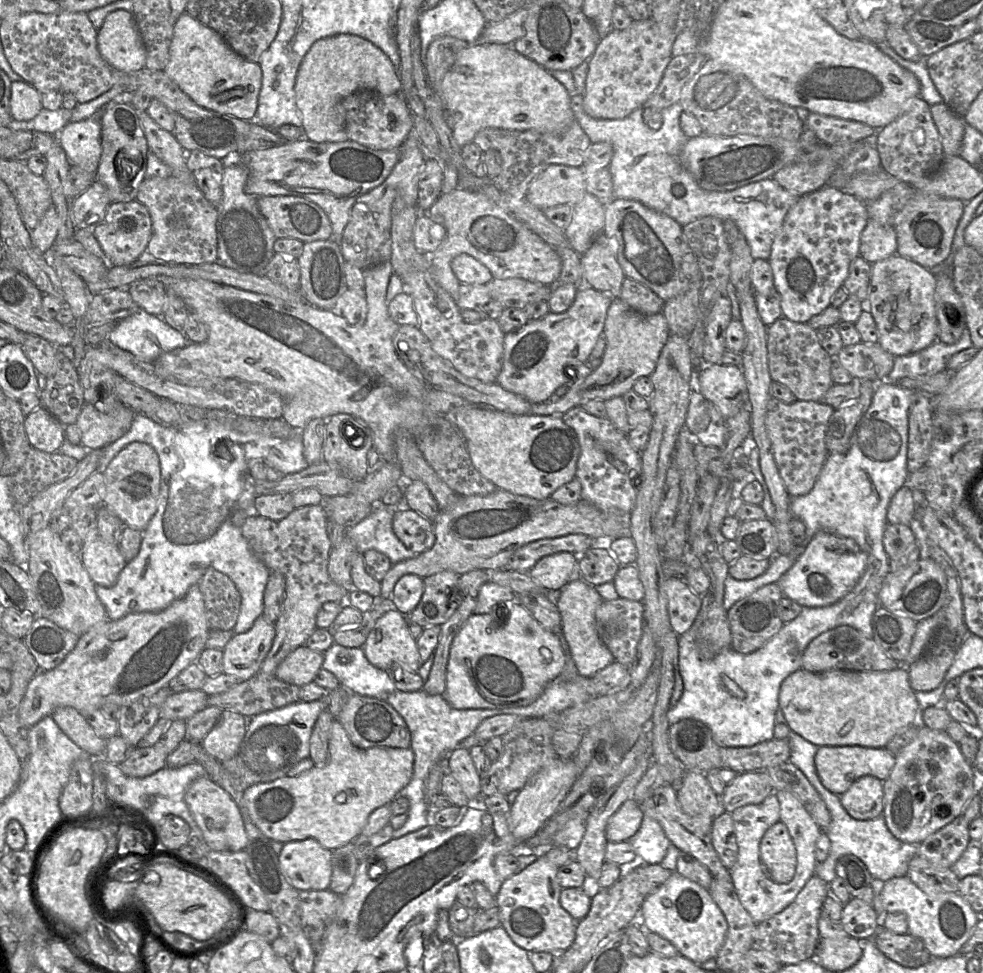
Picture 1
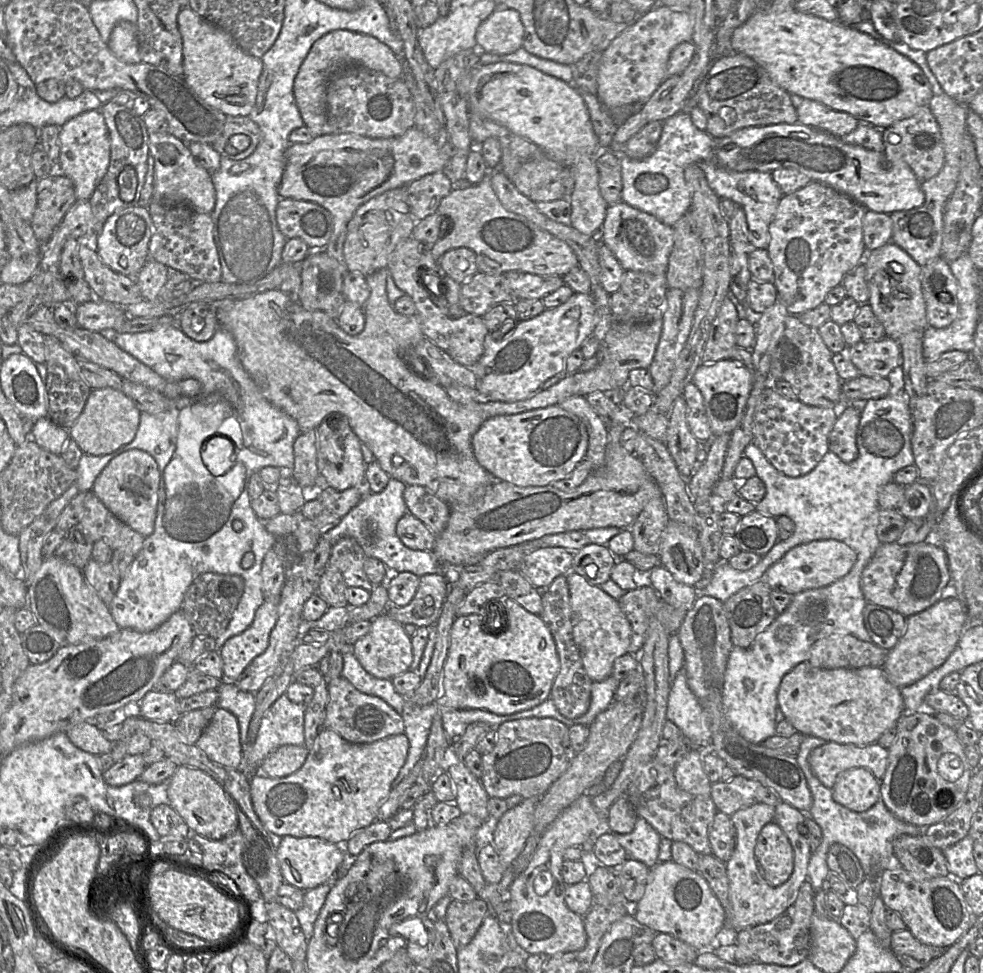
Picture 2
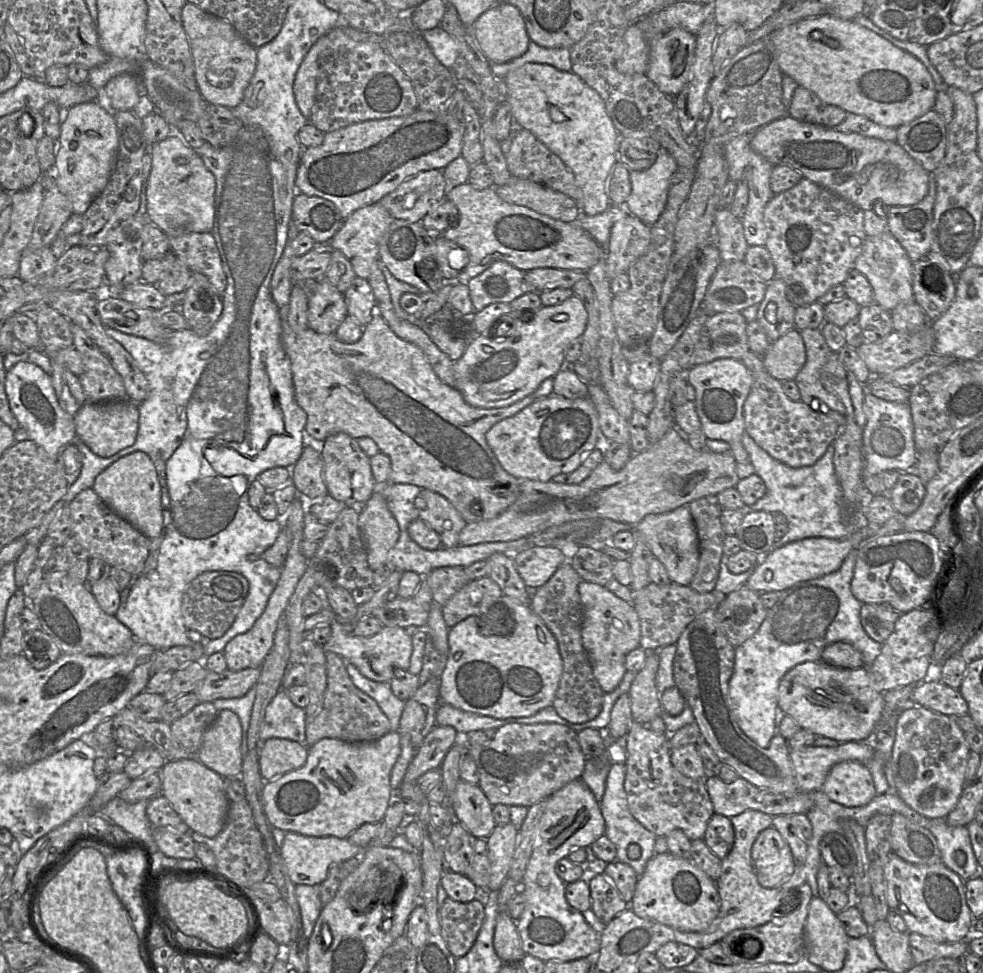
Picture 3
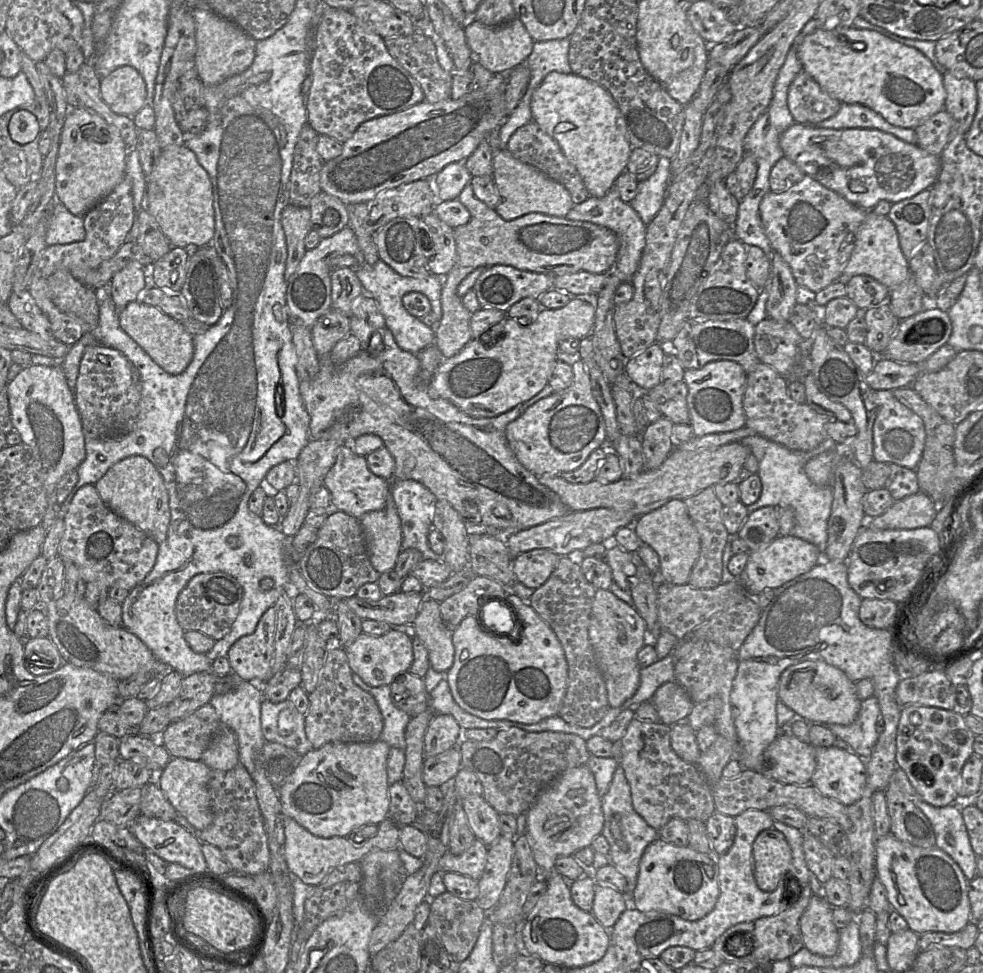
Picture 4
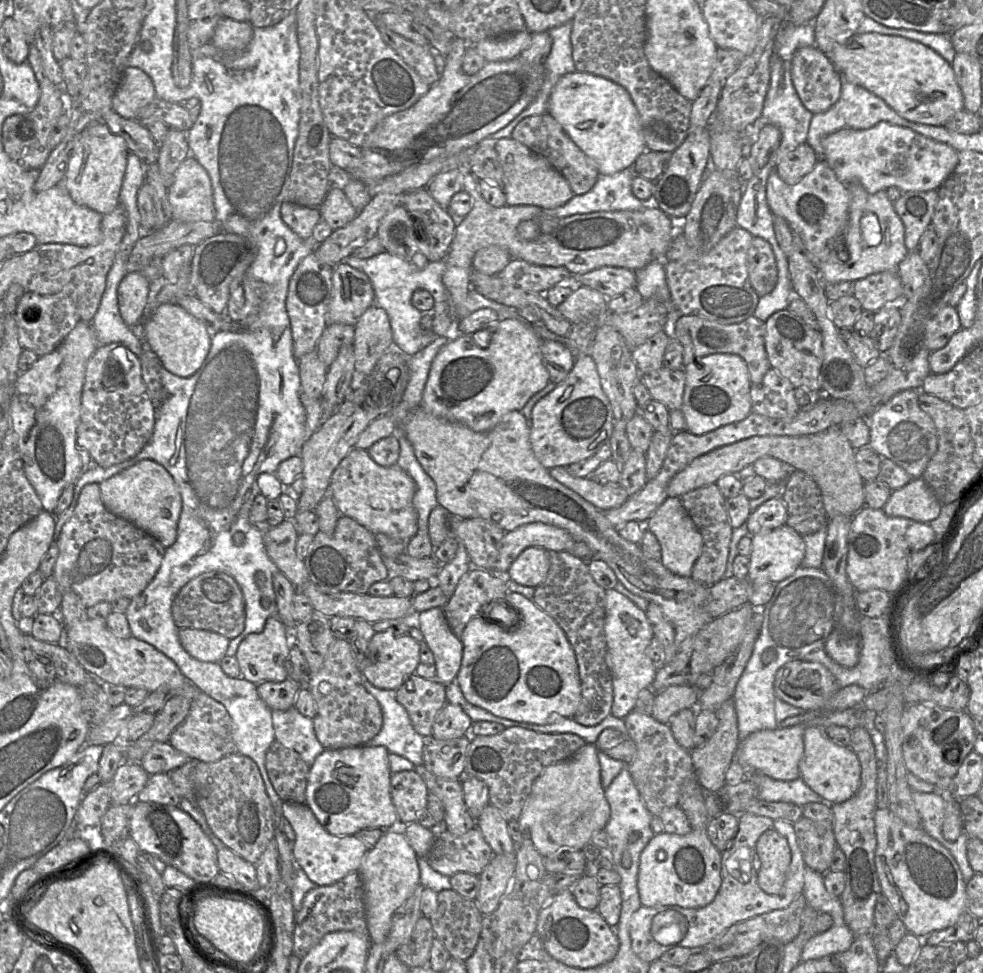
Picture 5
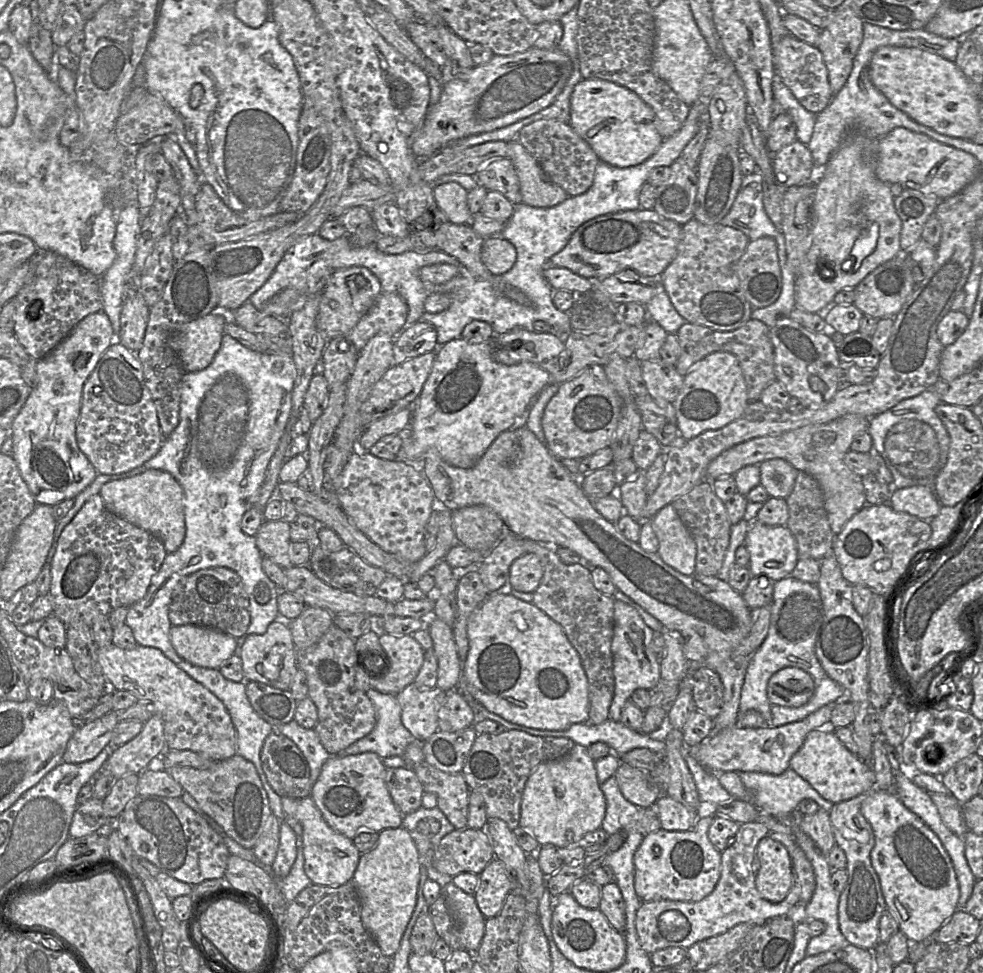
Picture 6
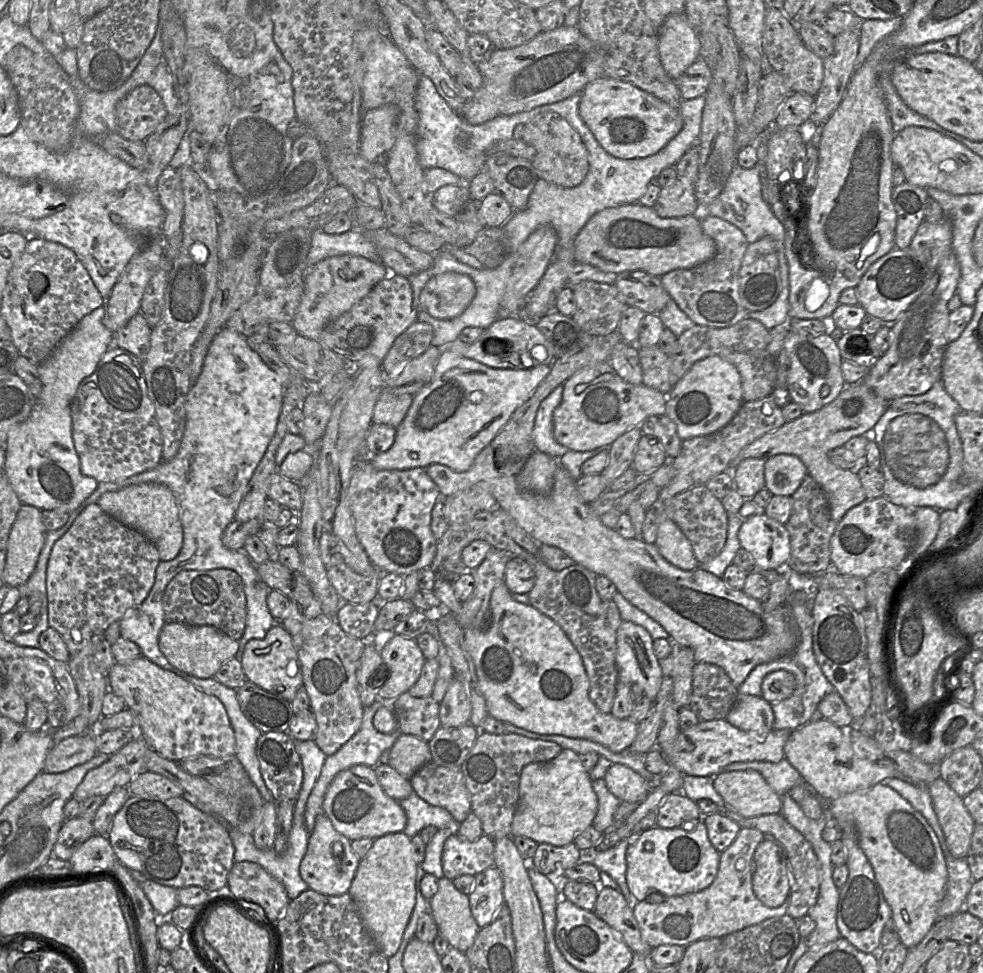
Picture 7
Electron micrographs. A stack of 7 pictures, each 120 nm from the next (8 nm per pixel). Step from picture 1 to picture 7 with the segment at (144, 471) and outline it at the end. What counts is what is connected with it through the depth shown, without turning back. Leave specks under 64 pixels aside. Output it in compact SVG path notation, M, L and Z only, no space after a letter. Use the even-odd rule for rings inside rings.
M159 483L135 484L117 491L105 492L98 499L101 509L147 536L156 546L161 561L178 556L183 545L183 527L176 498L171 489Z

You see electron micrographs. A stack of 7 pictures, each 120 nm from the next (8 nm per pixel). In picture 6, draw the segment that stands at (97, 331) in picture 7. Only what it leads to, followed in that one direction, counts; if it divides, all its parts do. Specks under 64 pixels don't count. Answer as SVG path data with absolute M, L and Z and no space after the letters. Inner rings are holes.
M101 310L86 316L54 350L37 361L38 384L31 390L10 428L12 457L37 504L54 506L63 500L73 499L98 475L78 447L76 424L83 386L114 341L112 325Z

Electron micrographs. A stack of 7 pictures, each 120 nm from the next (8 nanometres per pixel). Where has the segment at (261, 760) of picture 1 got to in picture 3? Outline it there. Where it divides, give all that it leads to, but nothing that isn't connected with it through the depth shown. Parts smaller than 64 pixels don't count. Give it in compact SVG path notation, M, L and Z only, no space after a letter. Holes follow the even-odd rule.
M280 690L265 710L261 741L283 738L311 747L306 739L306 712L293 704L286 690Z

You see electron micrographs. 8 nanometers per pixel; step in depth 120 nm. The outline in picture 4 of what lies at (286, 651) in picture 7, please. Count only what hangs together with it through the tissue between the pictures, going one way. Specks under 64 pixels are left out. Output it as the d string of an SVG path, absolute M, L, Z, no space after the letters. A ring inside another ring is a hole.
M270 607L259 620L252 634L239 638L229 649L232 673L238 678L256 683L265 683L272 674L277 611Z

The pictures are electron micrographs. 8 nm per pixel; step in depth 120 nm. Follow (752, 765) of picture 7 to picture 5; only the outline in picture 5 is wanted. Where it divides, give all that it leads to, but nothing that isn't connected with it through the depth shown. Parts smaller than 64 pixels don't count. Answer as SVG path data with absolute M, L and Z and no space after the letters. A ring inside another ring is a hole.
M755 772L746 776L758 789L758 799L769 802L787 802L803 807L810 802L823 802L801 777L791 781L775 780Z

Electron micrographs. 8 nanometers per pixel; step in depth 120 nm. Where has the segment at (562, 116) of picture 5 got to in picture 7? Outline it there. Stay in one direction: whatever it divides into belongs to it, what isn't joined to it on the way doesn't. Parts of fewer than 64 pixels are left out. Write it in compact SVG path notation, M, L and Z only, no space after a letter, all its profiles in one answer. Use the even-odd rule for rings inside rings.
M601 77L581 92L579 114L599 144L612 156L644 158L663 149L682 129L680 108L673 108L635 85Z

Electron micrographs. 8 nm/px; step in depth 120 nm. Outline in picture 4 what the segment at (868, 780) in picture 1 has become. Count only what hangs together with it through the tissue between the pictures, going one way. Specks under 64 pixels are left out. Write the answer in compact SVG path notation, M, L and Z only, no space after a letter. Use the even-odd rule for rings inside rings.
M816 747L816 767L810 784L822 795L850 806L867 787L866 761L851 750Z

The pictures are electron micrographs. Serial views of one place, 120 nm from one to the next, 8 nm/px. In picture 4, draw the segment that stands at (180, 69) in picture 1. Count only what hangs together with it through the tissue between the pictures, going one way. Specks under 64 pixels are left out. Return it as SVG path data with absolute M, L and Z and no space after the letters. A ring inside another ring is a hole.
M194 8L192 14L196 25L195 69L203 85L218 85L251 66L256 54L255 39L211 9Z

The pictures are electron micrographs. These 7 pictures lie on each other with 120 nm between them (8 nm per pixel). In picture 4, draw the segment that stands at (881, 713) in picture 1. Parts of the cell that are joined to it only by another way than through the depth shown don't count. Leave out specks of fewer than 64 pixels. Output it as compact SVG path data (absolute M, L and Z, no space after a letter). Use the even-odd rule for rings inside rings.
M803 661L787 667L780 676L778 698L788 708L793 710L797 717L809 723L850 725L858 716L862 701L858 698L856 687L847 675L832 665L823 661Z

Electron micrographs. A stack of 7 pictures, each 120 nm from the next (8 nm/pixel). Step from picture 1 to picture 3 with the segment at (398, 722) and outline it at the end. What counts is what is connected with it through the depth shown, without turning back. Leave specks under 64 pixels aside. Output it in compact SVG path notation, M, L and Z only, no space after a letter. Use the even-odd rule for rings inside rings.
M326 652L327 688L322 709L315 717L306 714L306 739L309 746L323 738L346 742L372 742L391 732L390 721L377 702L357 688L351 680L346 661L338 654Z

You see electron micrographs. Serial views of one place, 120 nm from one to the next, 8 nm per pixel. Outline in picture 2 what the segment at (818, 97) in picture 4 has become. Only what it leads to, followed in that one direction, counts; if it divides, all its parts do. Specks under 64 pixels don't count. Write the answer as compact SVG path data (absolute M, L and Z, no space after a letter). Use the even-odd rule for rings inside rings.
M804 99L796 109L798 123L842 138L855 130L861 123L854 116L833 110L819 102Z

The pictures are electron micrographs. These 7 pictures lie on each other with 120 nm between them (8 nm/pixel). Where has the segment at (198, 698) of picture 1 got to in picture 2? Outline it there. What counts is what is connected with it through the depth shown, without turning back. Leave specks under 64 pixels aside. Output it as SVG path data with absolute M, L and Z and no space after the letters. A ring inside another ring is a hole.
M151 690L138 703L140 716L151 721L175 723L181 716L178 715L179 701L173 692Z

